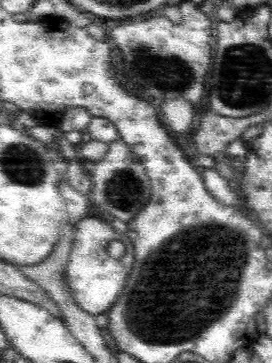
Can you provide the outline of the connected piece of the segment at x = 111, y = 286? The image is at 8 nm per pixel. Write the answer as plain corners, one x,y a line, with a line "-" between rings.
88,216
75,223
73,245
70,252
69,262
66,266
65,276
69,290
74,296
74,301
88,313
97,315
107,312
116,303
117,297
122,293
130,270
134,265
135,251
130,249
128,255
122,259
112,259
106,251
110,241
123,241
128,245
129,239
126,235
118,235
110,223
104,223
102,219

